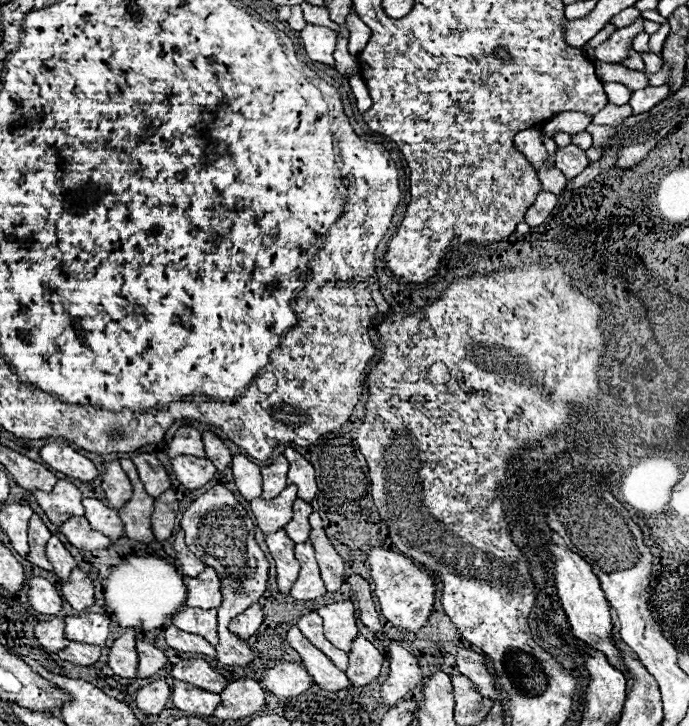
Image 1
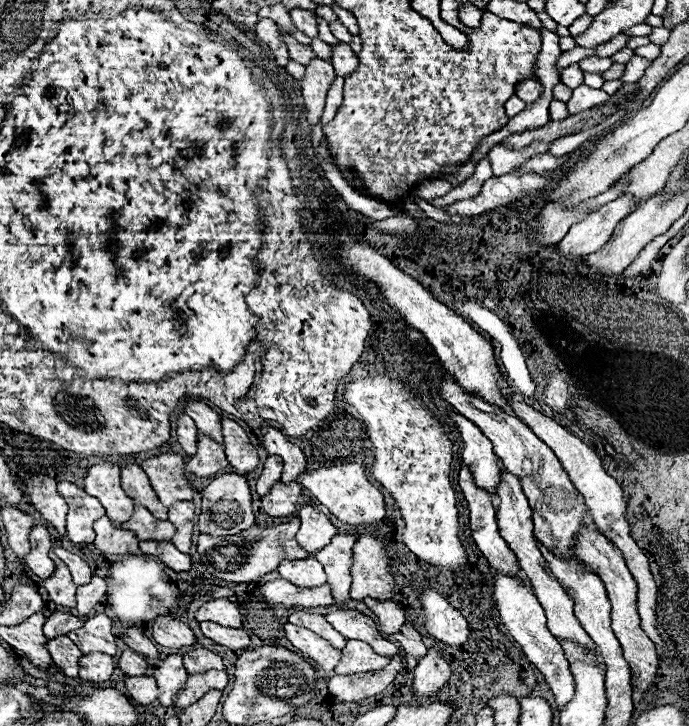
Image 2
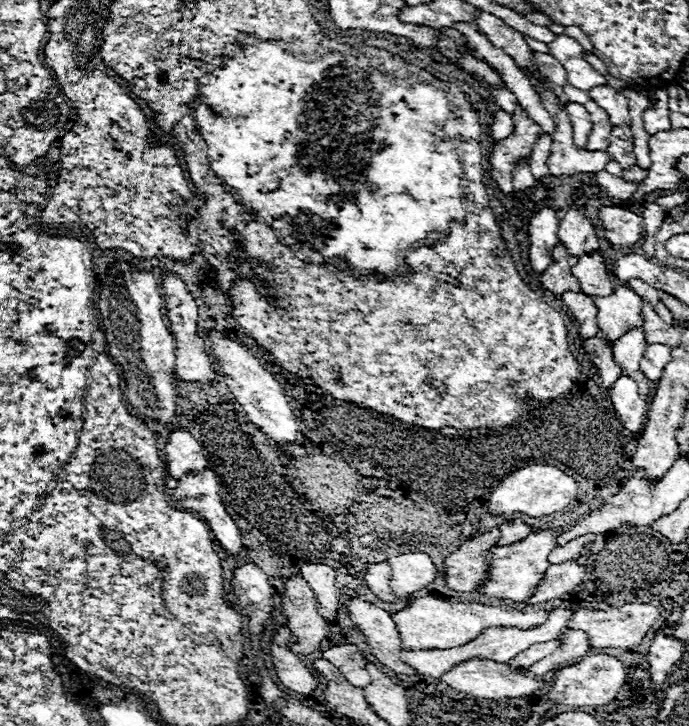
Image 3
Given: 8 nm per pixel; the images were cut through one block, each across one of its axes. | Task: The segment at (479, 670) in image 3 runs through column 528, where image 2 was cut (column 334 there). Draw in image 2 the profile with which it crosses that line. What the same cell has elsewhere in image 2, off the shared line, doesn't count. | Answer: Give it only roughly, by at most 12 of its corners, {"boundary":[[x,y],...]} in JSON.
{"boundary":[[400,654],[380,672],[334,676],[328,690],[340,702],[384,692],[400,670]]}

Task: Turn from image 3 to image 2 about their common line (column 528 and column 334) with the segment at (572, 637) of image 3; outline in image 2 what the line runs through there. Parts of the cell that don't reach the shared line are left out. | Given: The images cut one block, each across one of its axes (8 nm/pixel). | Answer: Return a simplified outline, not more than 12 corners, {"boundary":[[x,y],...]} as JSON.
{"boundary":[[348,640],[334,674],[376,672],[390,662],[362,640]]}

